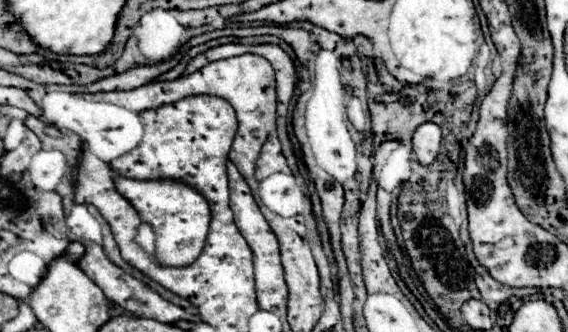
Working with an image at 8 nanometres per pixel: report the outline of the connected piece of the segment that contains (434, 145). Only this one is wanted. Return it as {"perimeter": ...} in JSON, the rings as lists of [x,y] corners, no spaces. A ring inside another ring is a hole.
{"perimeter":[[[422,123],[412,137],[412,145],[414,145],[414,153],[418,157],[418,161],[422,165],[430,165],[440,149],[440,141],[442,141],[442,133],[440,127],[436,123]]]}

